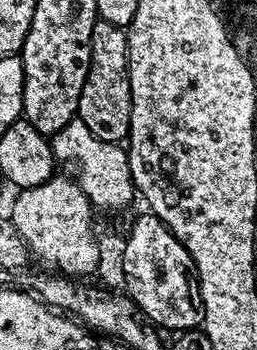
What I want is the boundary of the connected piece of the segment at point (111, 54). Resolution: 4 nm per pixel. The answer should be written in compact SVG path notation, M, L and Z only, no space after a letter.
M96 20L91 37L91 63L85 84L81 88L77 117L89 127L97 140L122 143L131 133L133 96L127 67L127 32L117 24Z

